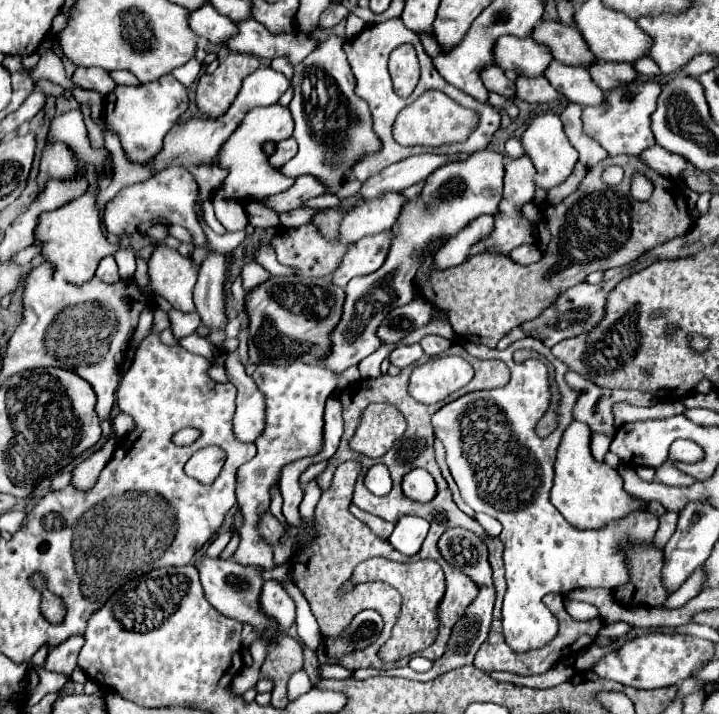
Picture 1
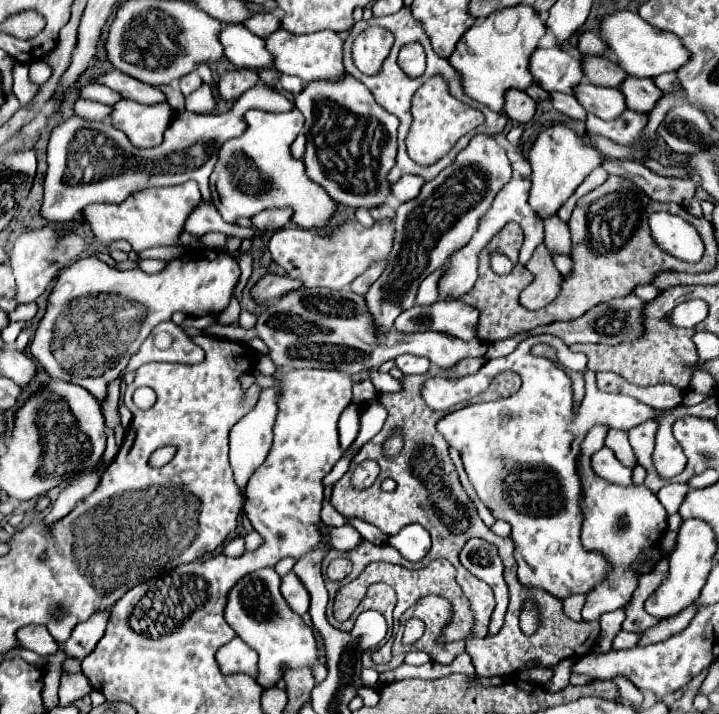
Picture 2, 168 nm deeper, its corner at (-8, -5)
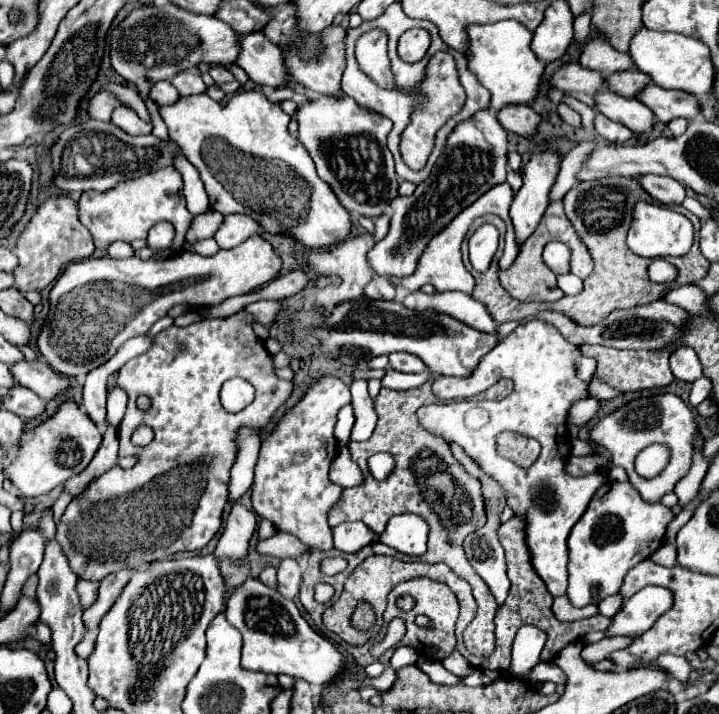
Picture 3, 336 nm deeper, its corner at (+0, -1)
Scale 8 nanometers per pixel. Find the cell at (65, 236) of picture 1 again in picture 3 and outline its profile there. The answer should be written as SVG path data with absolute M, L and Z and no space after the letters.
M206 212L194 218L188 234L186 234L186 242L196 242L196 240L204 240L204 238L212 238L212 234L216 232L218 224L224 220L224 216L220 212Z

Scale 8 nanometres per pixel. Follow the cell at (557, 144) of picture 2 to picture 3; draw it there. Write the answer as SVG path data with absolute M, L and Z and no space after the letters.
M542 152L534 154L522 170L524 186L514 196L510 206L510 218L516 230L518 248L536 230L548 206L548 192L556 180L558 164L560 164L558 152Z

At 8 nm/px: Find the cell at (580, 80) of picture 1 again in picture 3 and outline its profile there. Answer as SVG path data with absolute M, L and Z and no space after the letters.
M604 90L596 96L596 110L610 120L630 128L634 134L650 134L654 130L654 112L646 104L628 100L610 90Z

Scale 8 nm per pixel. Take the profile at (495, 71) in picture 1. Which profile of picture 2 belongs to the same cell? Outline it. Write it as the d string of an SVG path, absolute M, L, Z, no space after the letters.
M510 88L504 98L506 98L504 114L506 114L510 120L514 120L514 122L518 122L518 124L524 124L524 122L528 122L528 120L534 116L534 112L536 112L536 102L534 102L530 96L526 96L526 92L516 90L516 88Z

